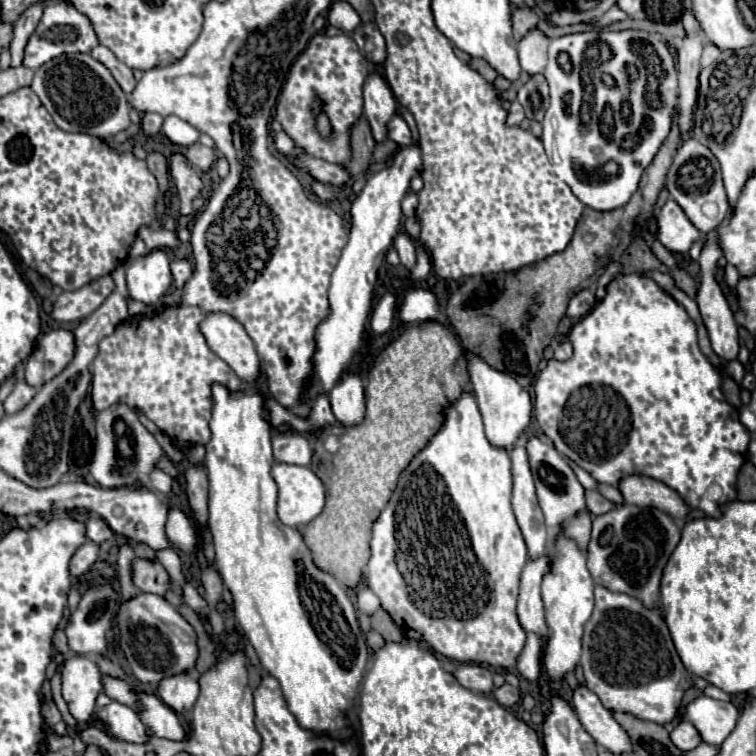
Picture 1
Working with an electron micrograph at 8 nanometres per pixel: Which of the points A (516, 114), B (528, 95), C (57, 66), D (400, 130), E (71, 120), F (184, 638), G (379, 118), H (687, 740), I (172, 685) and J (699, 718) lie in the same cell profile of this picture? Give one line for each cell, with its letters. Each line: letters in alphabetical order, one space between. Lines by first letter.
A
B
C E
D
F
G
H
I
J

